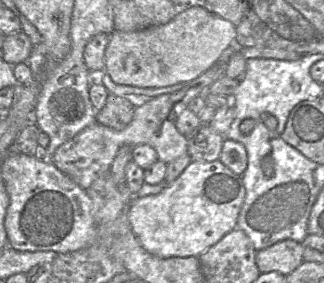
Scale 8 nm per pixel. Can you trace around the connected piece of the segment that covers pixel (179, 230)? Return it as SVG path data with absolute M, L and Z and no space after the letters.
M218 160L191 161L180 176L159 194L134 197L129 208L131 230L142 247L159 258L199 257L227 233L237 228L237 220L245 198L245 187L240 175Z

